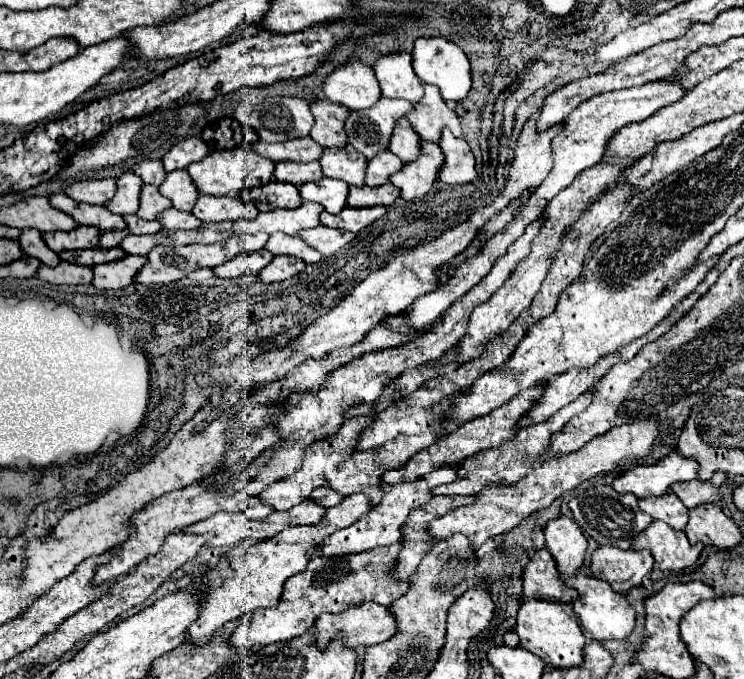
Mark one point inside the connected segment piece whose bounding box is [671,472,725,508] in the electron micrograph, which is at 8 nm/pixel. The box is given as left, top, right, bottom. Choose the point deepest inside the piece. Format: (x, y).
(694, 493)

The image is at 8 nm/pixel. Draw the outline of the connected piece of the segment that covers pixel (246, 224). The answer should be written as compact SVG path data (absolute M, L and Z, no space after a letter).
M303 202L303 206L295 210L271 210L259 212L253 220L239 220L235 222L235 234L255 234L255 232L285 232L289 236L297 236L299 230L319 226L321 206L317 202Z

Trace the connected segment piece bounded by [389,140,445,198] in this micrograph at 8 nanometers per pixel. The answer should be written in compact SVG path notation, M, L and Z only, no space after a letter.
M423 140L421 156L415 162L405 164L405 168L393 174L389 180L401 190L401 196L421 198L433 190L433 184L437 182L437 172L443 164L445 156L441 156L441 146Z

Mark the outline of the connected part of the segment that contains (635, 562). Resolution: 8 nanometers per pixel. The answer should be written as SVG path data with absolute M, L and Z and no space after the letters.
M599 546L591 558L591 572L595 578L609 582L609 586L627 594L627 590L641 586L643 576L653 570L653 556L649 550L617 550L613 546Z

